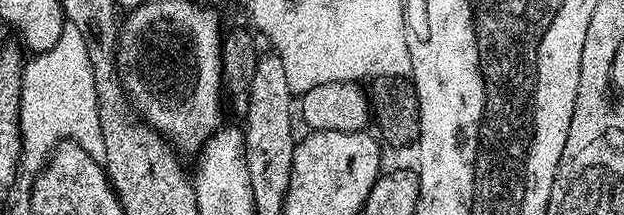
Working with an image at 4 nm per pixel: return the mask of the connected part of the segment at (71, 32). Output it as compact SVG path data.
M66 23L60 39L47 51L39 51L34 59L22 68L22 92L20 93L20 129L22 130L23 176L38 174L50 158L50 152L60 141L81 143L85 151L93 152L100 143L98 129L98 102L92 77L92 65L88 61L88 49L84 49L84 37L76 25Z

